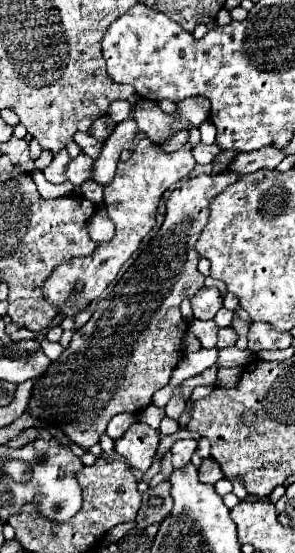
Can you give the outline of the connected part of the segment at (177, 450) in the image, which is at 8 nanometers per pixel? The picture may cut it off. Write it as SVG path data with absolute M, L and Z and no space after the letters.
M178 440L172 448L172 464L174 468L184 468L196 450L196 440Z

